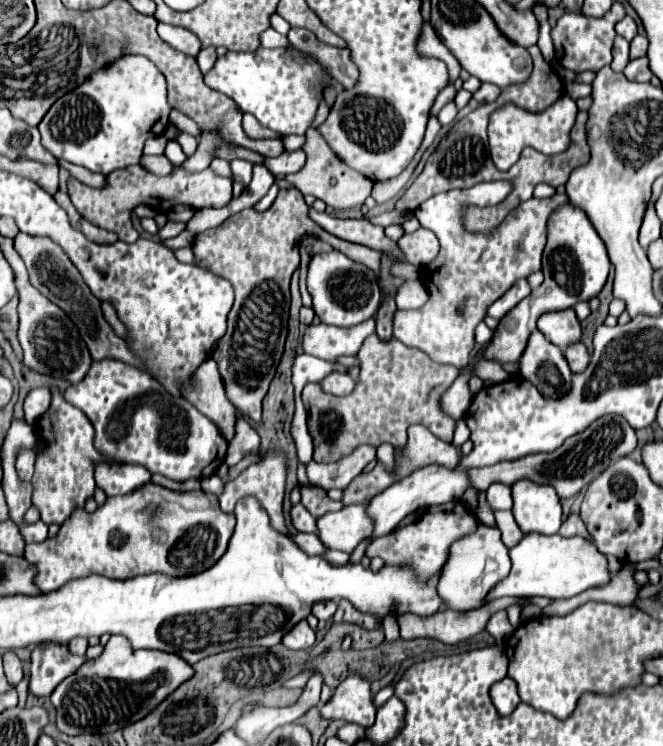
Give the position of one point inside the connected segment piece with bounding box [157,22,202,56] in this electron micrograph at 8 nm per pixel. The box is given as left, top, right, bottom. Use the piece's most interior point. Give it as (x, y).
(180, 38)

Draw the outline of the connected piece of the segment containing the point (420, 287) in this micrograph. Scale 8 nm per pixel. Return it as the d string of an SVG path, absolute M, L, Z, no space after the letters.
M408 280L396 290L394 300L396 300L398 310L410 310L410 308L420 308L420 304L424 304L424 300L428 300L428 296L426 296L426 288L420 280Z

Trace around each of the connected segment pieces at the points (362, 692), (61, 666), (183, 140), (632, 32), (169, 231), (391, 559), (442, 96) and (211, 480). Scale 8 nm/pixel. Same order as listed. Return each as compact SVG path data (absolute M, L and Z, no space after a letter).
M352 674L348 680L340 682L334 688L332 698L326 704L318 706L320 716L328 720L346 720L370 728L376 718L376 706L372 704L370 682Z
M38 644L32 650L30 692L34 696L50 696L56 684L80 668L86 657L70 654L64 644Z
M180 132L180 134L176 136L176 142L182 146L182 150L184 150L186 156L192 156L192 154L196 152L198 140L196 140L194 136L190 136L190 134L186 134L186 132Z
M626 16L626 18L622 18L618 24L616 24L616 32L618 32L618 36L622 36L622 38L626 38L628 42L636 36L636 32L638 32L638 26L636 26L636 22L630 18L630 16Z
M169 220L164 227L159 229L159 236L162 240L176 237L186 228L186 224L183 222L174 222Z
M452 500L448 504L426 508L426 512L414 524L400 526L394 532L382 536L382 538L374 538L368 544L364 554L370 560L380 556L386 566L406 564L406 566L410 566L414 570L414 574L418 576L420 582L426 582L428 578L432 578L444 566L444 560L448 556L450 544L454 540L458 540L460 536L472 534L472 530L476 530L476 528L478 528L478 522L476 522L474 514L460 500Z
M446 86L440 94L438 94L438 98L436 98L436 102L434 102L434 106L432 106L432 114L436 116L438 114L438 110L448 102L448 100L452 100L456 96L456 90L454 90L454 86Z
M214 474L214 476L208 476L206 480L202 480L202 490L204 492L208 492L208 494L220 494L222 492L222 488L224 488L224 482Z

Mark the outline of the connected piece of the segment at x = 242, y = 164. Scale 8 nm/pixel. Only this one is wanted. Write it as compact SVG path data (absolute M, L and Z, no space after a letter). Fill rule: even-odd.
M232 160L230 166L232 166L232 172L234 172L234 196L238 196L250 184L252 164L246 162L246 160Z

